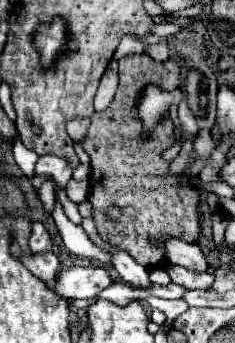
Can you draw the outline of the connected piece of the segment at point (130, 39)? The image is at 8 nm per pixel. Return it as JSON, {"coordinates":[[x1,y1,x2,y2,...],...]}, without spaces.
{"coordinates":[[126,34,123,35,119,47,117,47,117,53,115,53,115,59,121,59,129,53,141,53,141,49,145,49,147,45,139,39,139,35,135,34]]}

